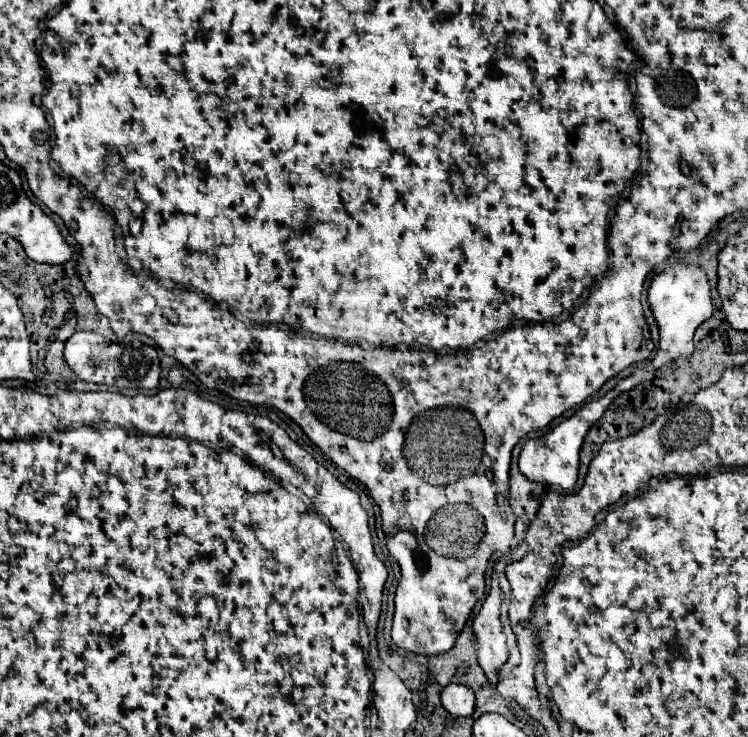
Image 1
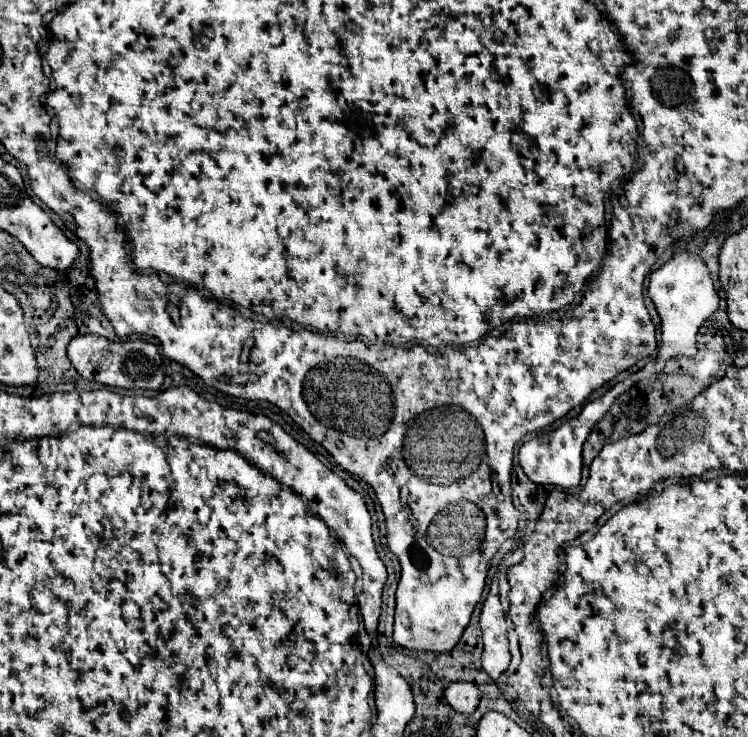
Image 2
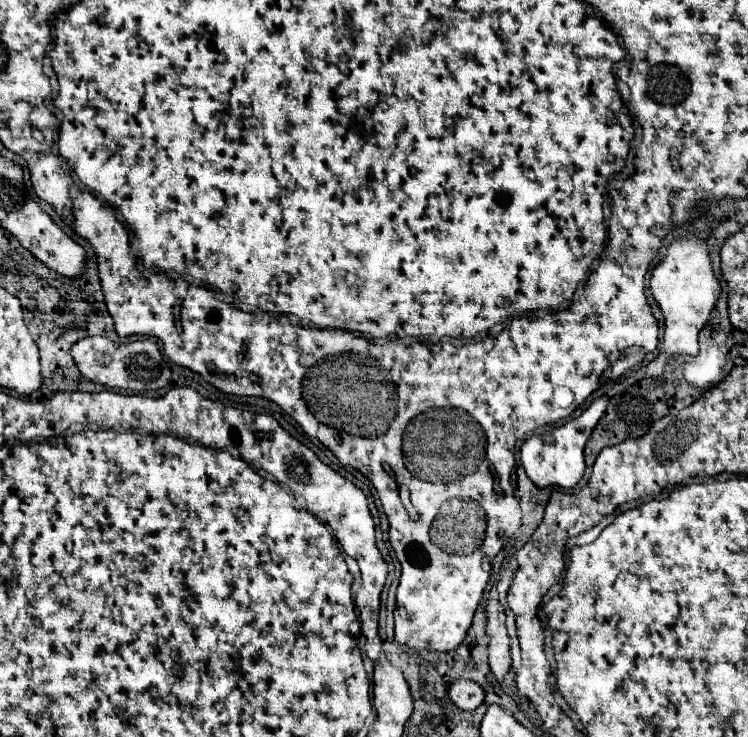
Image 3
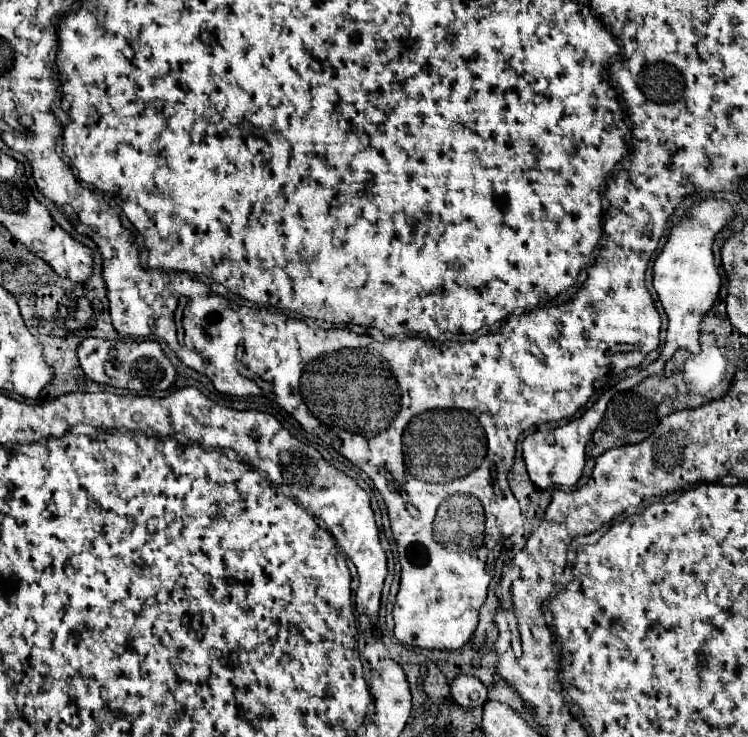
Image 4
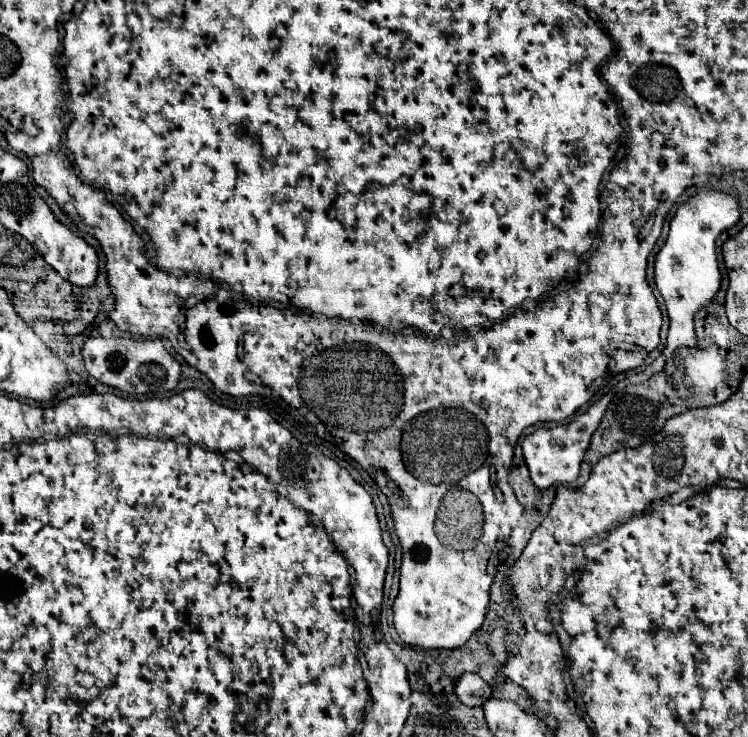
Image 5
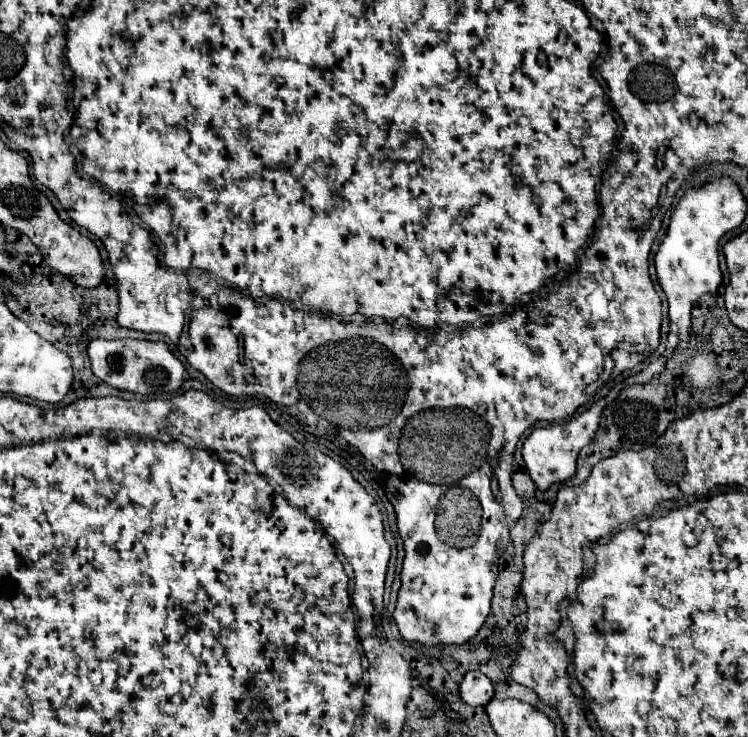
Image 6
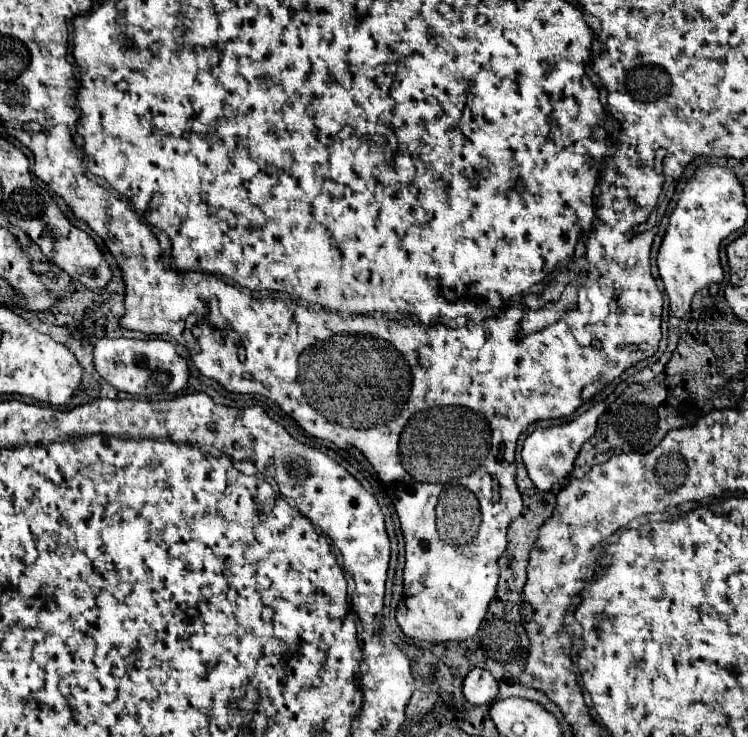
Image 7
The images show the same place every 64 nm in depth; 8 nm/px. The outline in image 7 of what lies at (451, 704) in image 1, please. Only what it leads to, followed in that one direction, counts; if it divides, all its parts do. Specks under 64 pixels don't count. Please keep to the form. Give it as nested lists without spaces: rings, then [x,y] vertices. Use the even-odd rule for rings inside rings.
[[[474,668],[464,678],[464,696],[470,704],[492,704],[498,696],[498,680],[484,668]]]

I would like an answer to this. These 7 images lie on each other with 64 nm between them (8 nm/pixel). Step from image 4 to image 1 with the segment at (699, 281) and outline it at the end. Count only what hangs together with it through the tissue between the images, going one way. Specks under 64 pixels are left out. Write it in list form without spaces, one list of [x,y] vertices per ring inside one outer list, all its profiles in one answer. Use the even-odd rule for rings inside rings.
[[[686,262],[666,266],[660,274],[652,278],[652,284],[648,290],[648,302],[660,330],[658,352],[654,360],[648,364],[648,368],[656,370],[666,362],[672,362],[680,356],[690,356],[694,352],[692,336],[696,328],[714,314],[714,302],[712,302],[710,282],[704,268],[698,264],[686,264]]]

